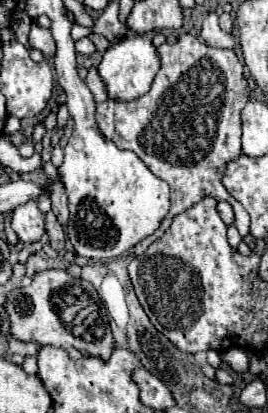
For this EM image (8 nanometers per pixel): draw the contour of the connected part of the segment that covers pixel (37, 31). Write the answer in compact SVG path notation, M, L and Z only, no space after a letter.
M31 26L29 42L33 48L41 50L47 58L55 58L55 40L51 38L51 32L41 26Z

